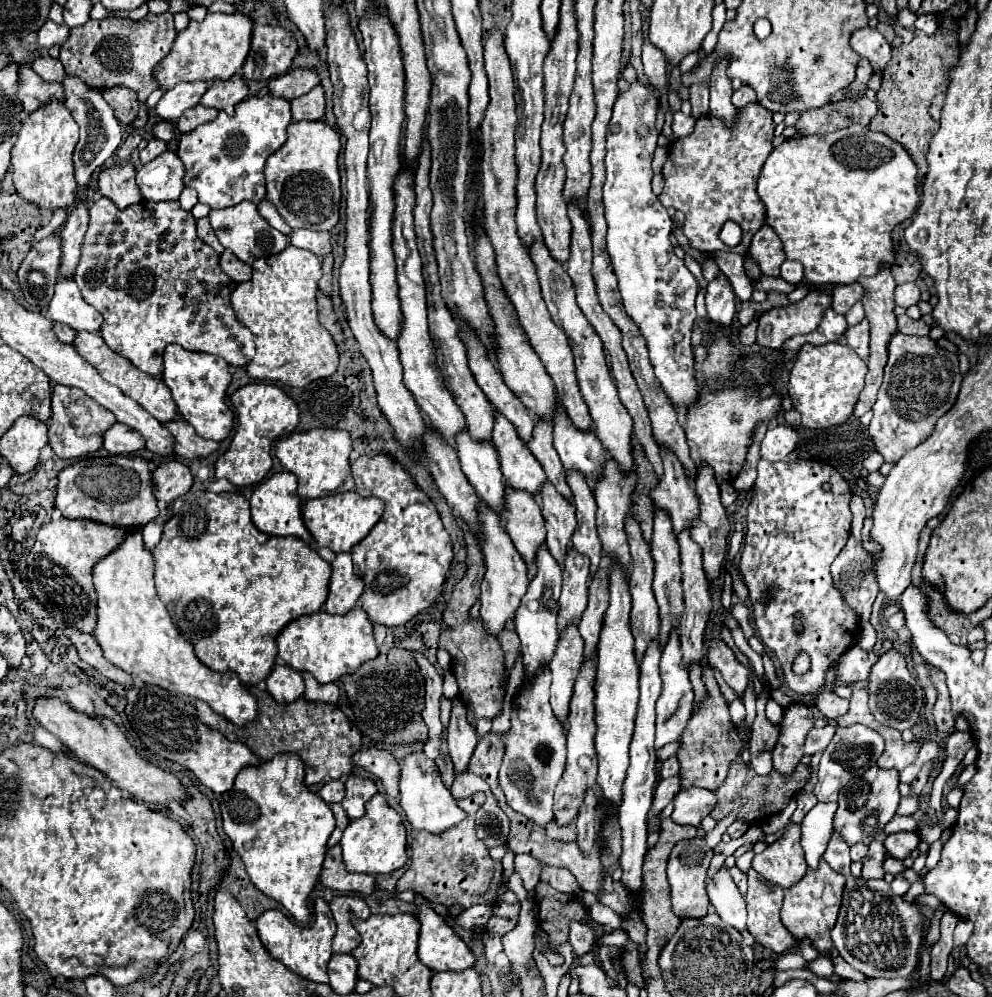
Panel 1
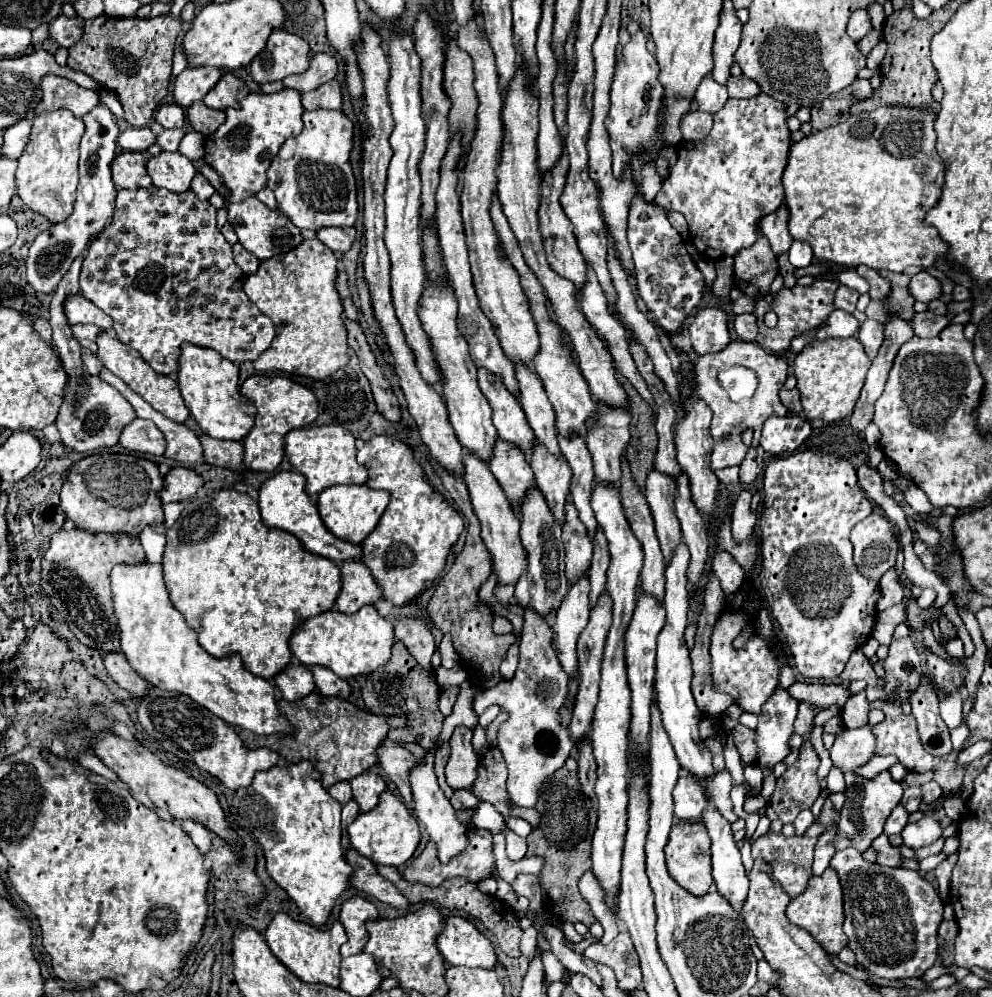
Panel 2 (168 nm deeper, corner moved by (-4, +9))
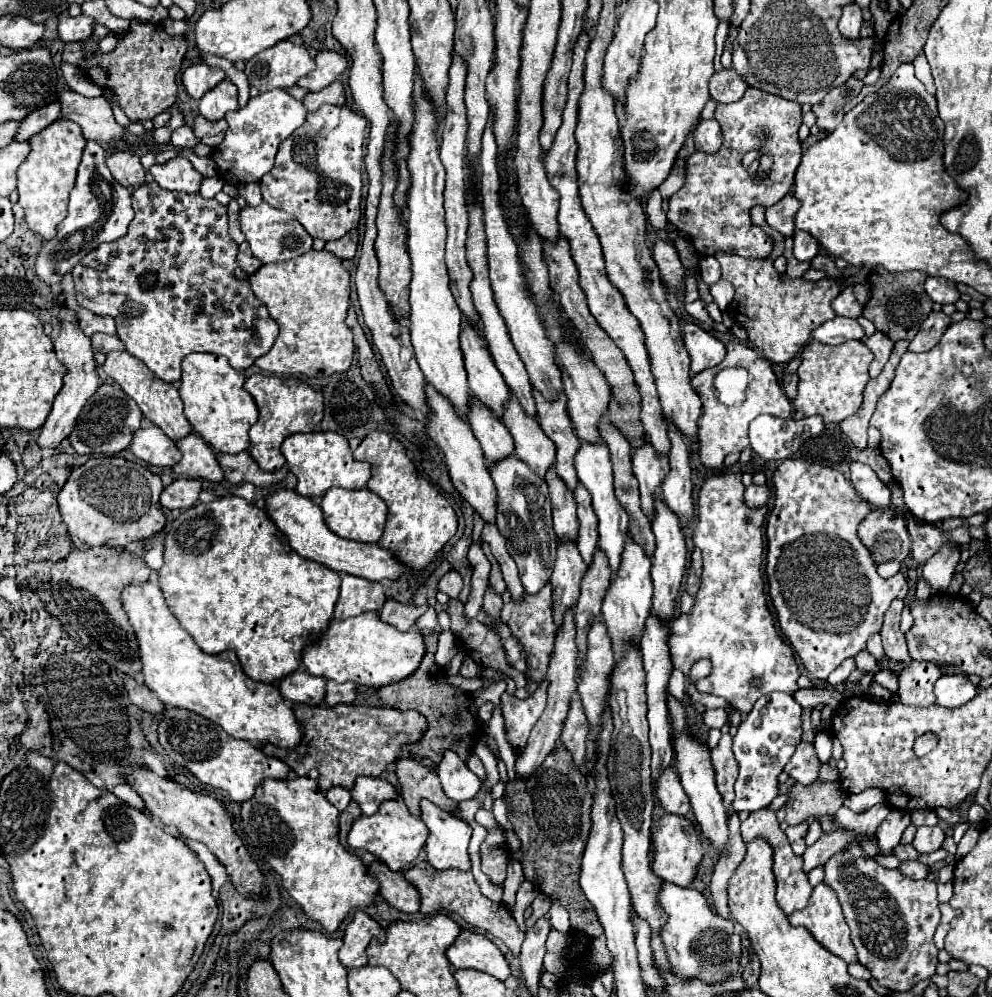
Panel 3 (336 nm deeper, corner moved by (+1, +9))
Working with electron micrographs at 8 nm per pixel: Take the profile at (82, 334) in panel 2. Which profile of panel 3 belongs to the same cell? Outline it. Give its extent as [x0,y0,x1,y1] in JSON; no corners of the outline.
[91,333,125,353]

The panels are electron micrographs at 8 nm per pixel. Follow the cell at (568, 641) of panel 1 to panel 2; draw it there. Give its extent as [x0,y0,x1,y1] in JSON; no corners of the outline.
[552,575,590,677]

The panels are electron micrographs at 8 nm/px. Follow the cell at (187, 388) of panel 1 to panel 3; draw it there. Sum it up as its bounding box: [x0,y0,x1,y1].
[179,353,257,453]

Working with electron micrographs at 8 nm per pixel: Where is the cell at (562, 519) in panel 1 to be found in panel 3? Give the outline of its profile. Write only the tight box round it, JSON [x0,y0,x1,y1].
[503,397,555,479]

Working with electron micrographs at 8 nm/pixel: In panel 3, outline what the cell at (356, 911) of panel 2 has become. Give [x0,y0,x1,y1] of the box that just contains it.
[339,911,385,967]

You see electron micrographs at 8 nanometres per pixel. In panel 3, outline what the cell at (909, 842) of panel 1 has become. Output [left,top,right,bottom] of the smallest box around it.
[913,825,945,853]

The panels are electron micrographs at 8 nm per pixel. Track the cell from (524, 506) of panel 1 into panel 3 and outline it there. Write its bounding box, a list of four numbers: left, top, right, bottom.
[469,399,515,465]

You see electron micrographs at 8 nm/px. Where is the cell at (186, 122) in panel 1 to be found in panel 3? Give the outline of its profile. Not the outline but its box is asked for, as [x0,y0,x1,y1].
[193,115,227,147]

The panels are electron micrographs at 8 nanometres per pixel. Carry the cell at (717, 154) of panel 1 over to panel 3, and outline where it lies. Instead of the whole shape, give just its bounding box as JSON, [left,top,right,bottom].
[667,87,803,259]

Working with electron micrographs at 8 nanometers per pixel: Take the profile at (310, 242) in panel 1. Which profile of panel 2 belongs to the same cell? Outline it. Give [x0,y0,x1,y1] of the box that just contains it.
[318,229,356,253]

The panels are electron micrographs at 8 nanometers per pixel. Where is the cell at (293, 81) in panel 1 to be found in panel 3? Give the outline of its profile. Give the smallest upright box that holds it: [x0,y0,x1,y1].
[297,51,347,91]

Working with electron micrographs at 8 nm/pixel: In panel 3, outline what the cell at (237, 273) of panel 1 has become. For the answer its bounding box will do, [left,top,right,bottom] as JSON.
[237,243,263,273]

